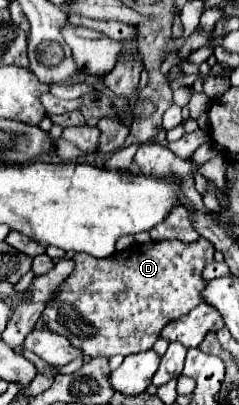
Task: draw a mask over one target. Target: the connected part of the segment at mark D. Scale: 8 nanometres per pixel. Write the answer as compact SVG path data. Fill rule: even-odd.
M199 238L193 244L181 244L181 240L163 240L163 242L147 242L133 244L129 250L115 252L107 258L93 258L85 254L75 254L71 260L75 262L69 280L57 288L57 296L49 300L43 312L43 324L69 338L69 342L83 350L85 356L129 356L135 352L143 352L153 348L157 338L161 336L161 328L169 324L169 320L177 320L185 312L191 312L197 304L203 302L201 292L209 284L203 278L203 268L211 262L211 252L215 252L213 244L205 238Z

